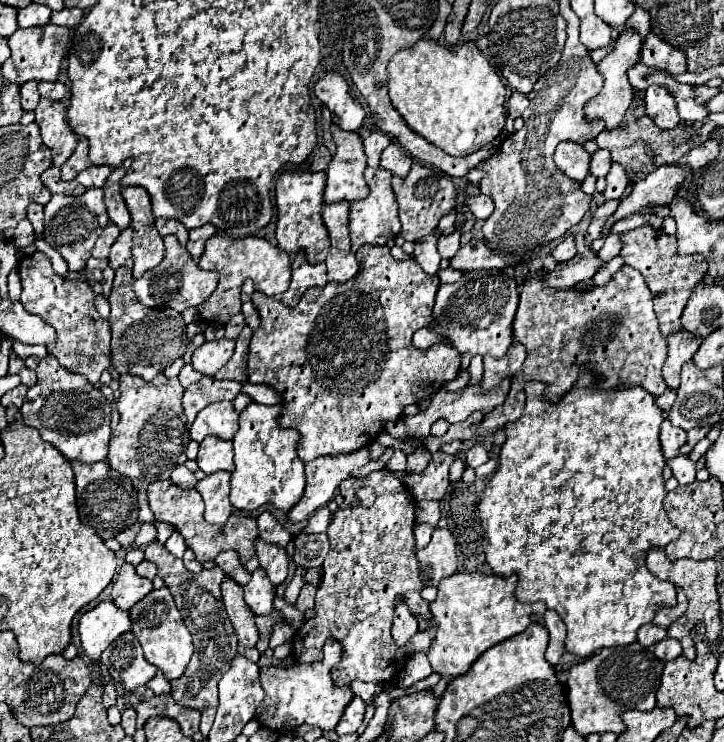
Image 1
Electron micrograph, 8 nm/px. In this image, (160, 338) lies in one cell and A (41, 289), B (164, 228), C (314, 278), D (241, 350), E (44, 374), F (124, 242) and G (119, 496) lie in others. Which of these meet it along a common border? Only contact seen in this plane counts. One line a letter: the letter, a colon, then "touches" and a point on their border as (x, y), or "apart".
A: touches (109, 343)
B: apart
C: apart
D: apart
E: apart
F: touches (124, 266)
G: apart

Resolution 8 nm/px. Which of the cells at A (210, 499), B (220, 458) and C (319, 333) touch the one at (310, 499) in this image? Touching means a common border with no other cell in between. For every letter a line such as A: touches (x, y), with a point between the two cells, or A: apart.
A: apart
B: apart
C: touches (337, 453)

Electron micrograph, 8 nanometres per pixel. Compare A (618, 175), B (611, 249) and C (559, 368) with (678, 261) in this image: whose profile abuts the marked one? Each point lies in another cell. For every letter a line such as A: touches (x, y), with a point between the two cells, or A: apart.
A: apart
B: touches (619, 244)
C: touches (652, 297)

